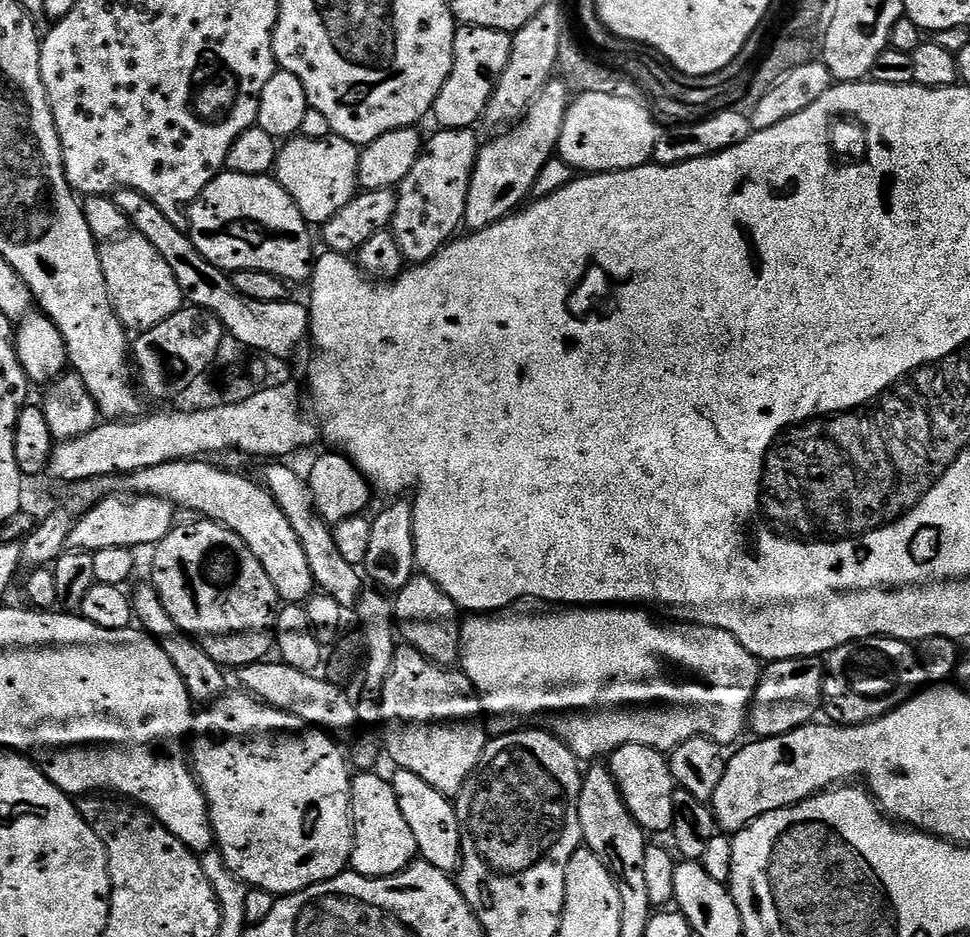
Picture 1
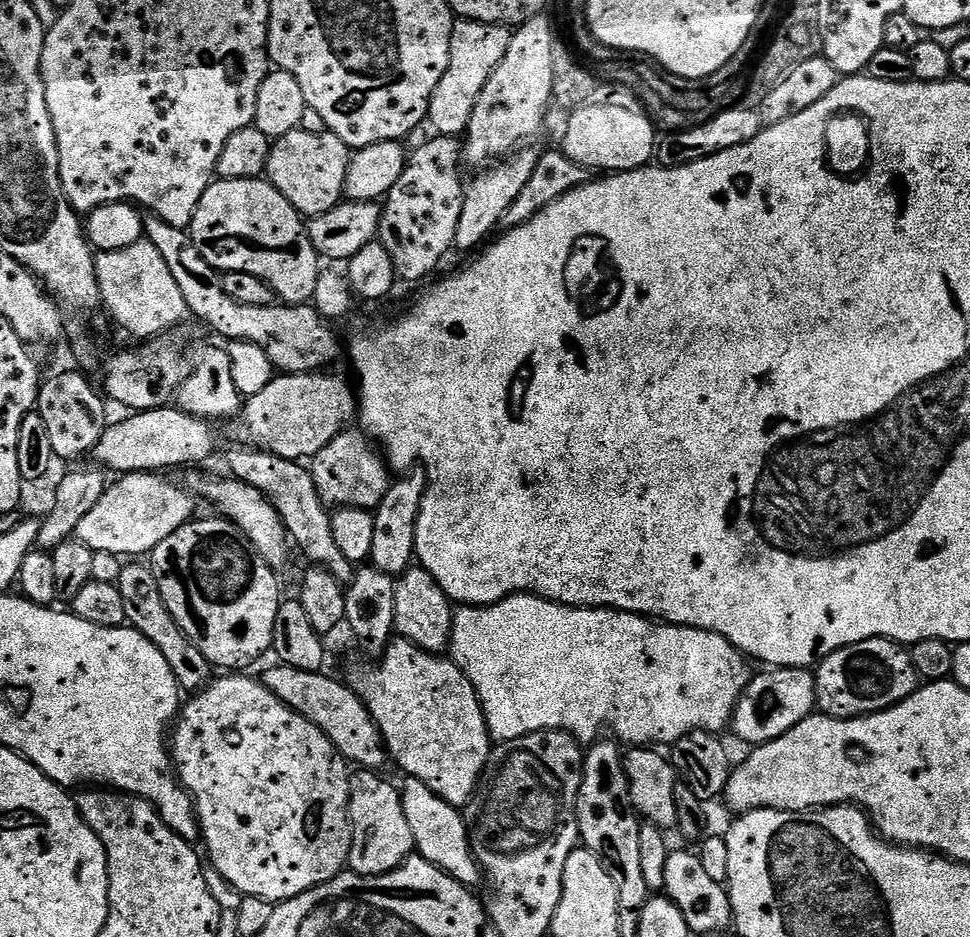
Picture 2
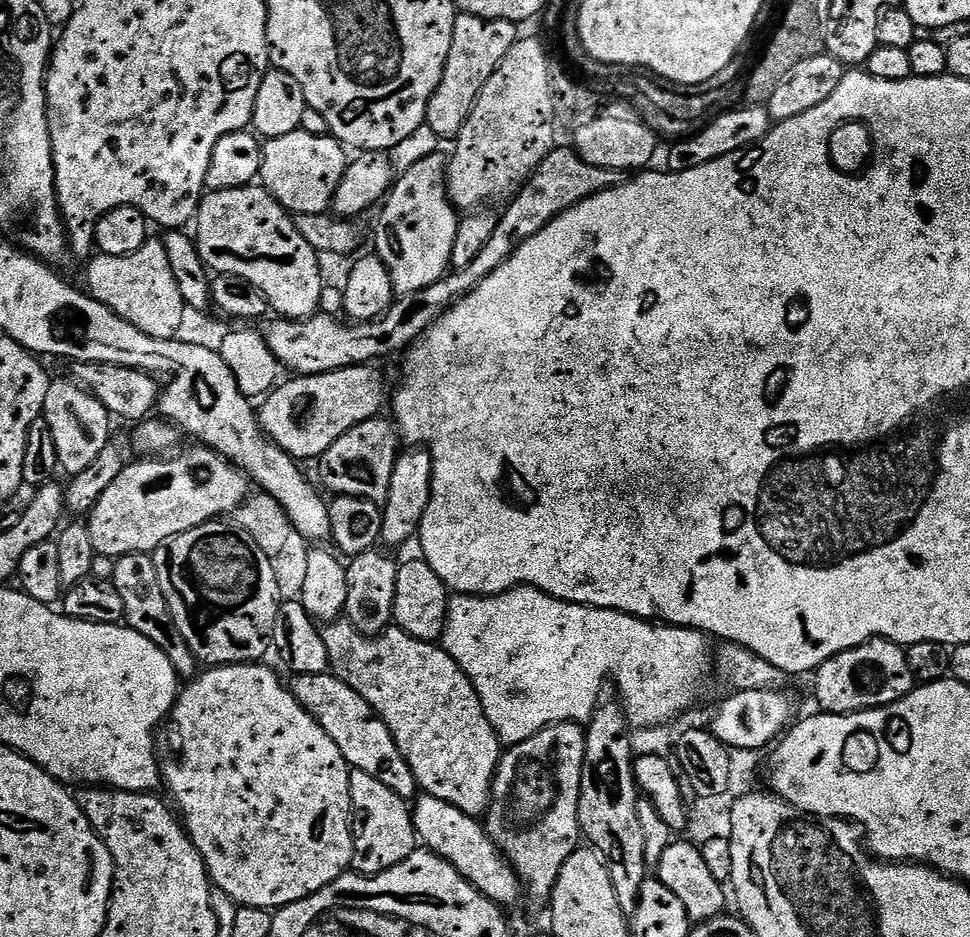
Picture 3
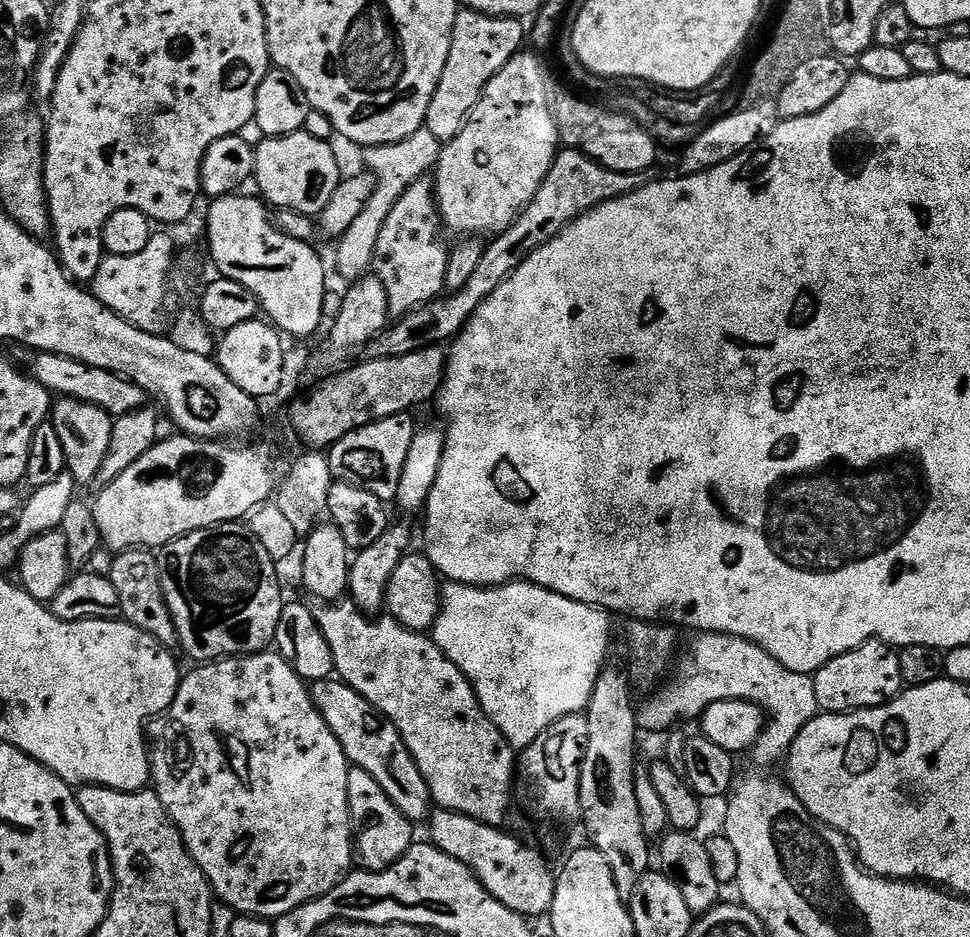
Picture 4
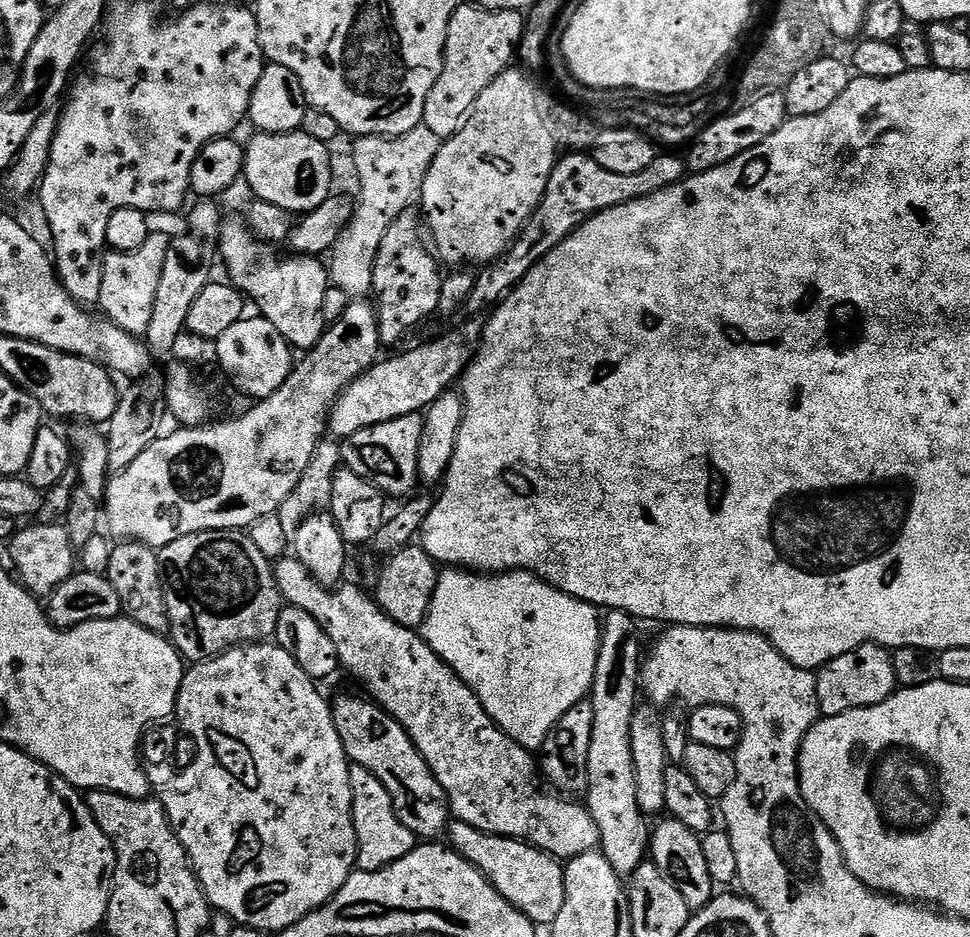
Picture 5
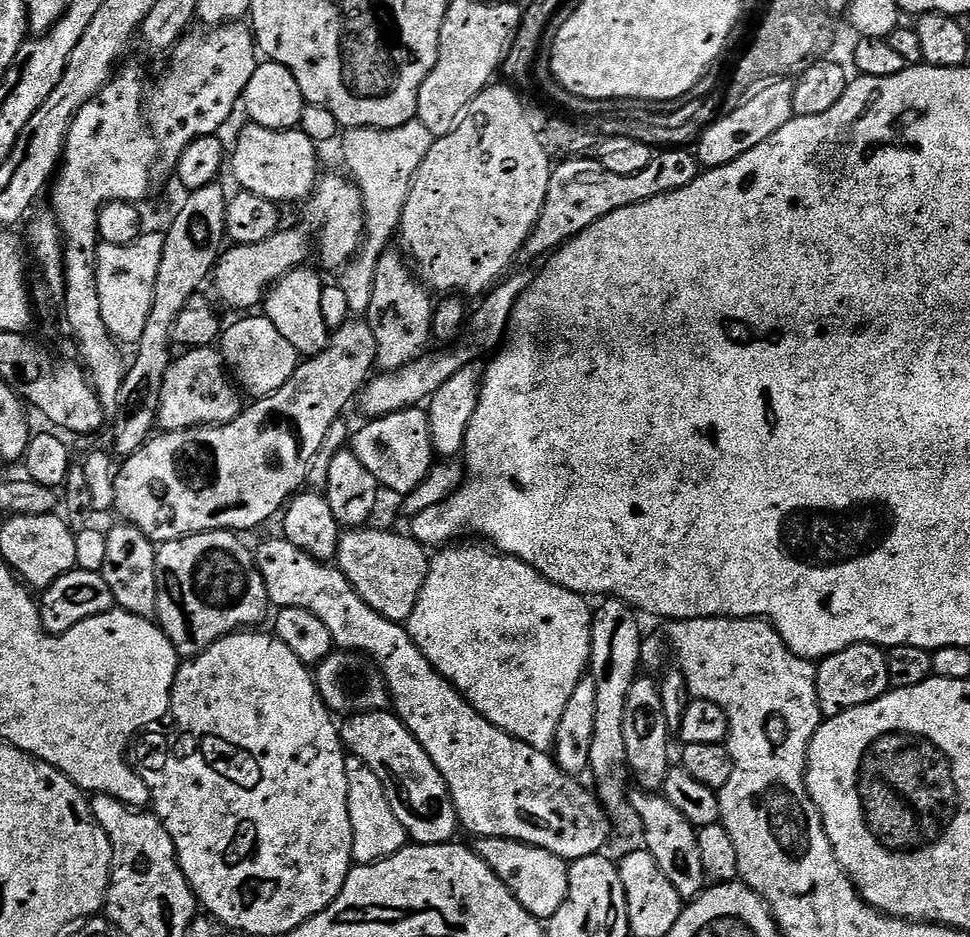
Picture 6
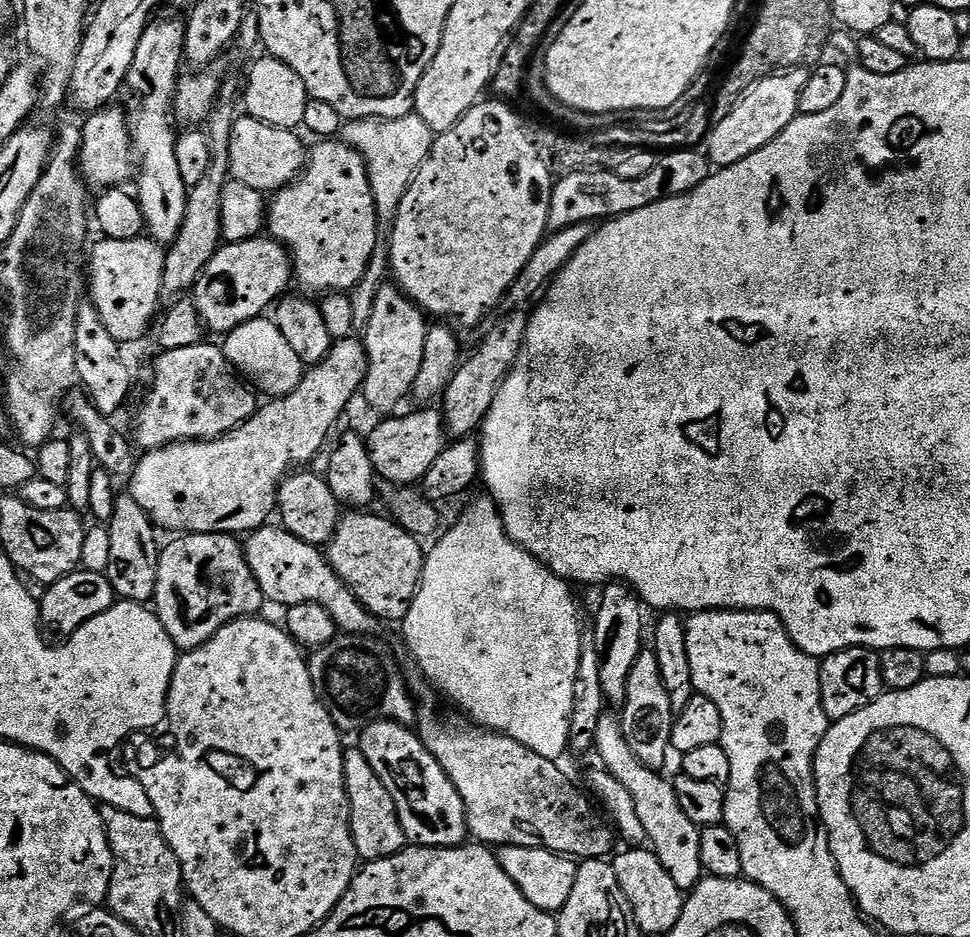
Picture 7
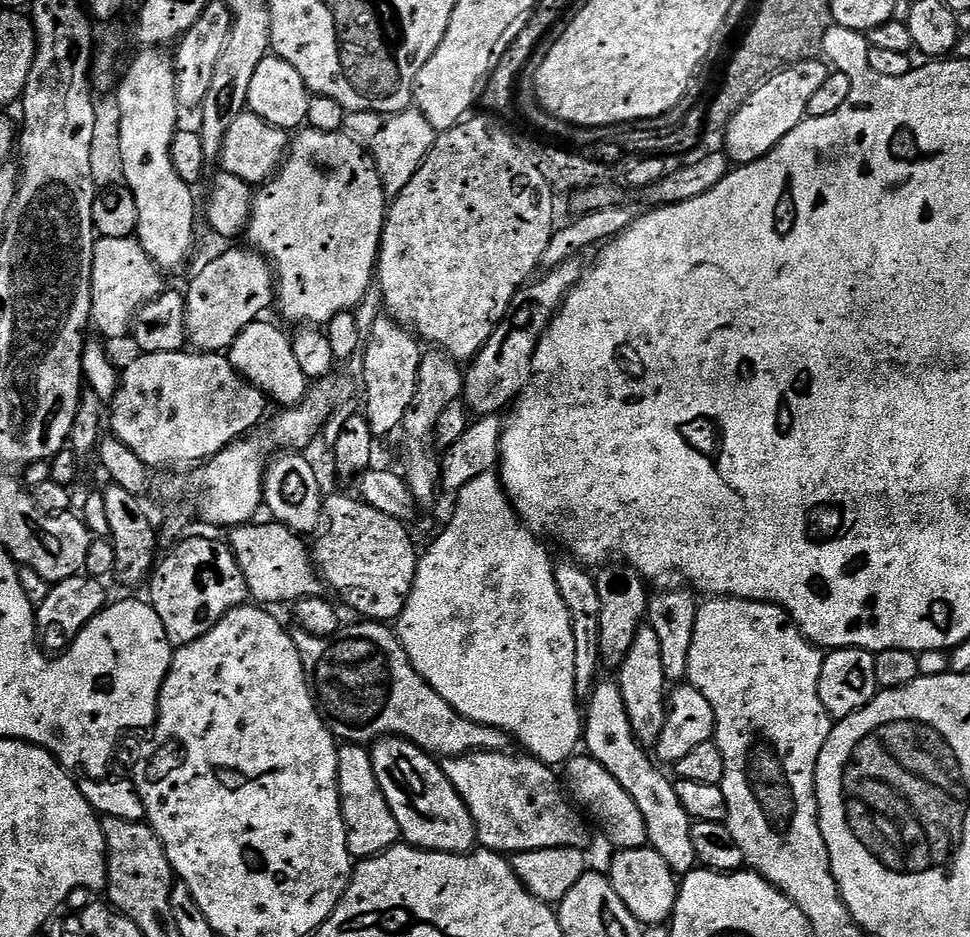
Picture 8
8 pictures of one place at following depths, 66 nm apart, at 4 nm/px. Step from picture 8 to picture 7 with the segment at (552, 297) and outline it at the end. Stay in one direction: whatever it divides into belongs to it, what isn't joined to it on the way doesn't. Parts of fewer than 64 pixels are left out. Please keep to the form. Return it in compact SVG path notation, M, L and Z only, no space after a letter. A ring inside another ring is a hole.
M510 312L506 315L506 318L500 319L489 330L484 345L469 360L467 357L461 363L460 367L456 369L454 378L446 386L442 397L442 415L444 427L449 437L464 438L479 429L494 402L494 394L498 394L500 383L508 377L508 371L516 362L530 318L528 314L515 316L514 313Z

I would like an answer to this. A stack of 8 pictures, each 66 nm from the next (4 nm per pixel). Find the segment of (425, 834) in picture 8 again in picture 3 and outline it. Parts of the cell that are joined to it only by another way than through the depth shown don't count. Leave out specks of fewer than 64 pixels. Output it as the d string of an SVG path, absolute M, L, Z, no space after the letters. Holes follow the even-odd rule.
M330 672L322 675L295 675L293 681L290 687L299 704L334 739L334 744L338 746L351 769L378 778L404 799L411 799L417 793L418 785L413 771L398 750L392 731L356 690L351 690L346 682Z

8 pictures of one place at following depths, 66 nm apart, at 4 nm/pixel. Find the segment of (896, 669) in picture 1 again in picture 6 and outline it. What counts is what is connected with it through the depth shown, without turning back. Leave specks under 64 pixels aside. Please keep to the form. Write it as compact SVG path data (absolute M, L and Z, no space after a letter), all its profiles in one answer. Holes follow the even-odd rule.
M855 644L846 650L826 656L816 669L816 689L821 713L837 716L845 708L869 704L889 691L886 674L886 652L879 644Z

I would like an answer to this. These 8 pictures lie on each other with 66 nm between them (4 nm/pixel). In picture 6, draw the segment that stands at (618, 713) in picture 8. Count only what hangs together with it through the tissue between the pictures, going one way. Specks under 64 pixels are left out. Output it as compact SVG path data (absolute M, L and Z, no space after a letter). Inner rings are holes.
M643 790L631 793L632 808L640 816L640 828L644 832L643 847L658 862L658 870L670 878L670 886L678 890L681 901L691 902L704 891L706 877L702 870L702 854L698 854L697 829L683 816L663 794L649 794Z

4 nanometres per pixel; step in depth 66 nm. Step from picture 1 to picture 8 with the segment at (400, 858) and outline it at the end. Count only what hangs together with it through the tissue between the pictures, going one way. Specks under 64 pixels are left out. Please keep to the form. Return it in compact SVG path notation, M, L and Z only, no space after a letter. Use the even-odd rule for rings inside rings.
M362 744L339 745L338 754L338 790L340 791L340 805L342 818L346 826L348 849L353 857L367 858L379 856L387 852L401 839L398 822L387 805L386 795L375 777L374 762L371 761L371 751Z

